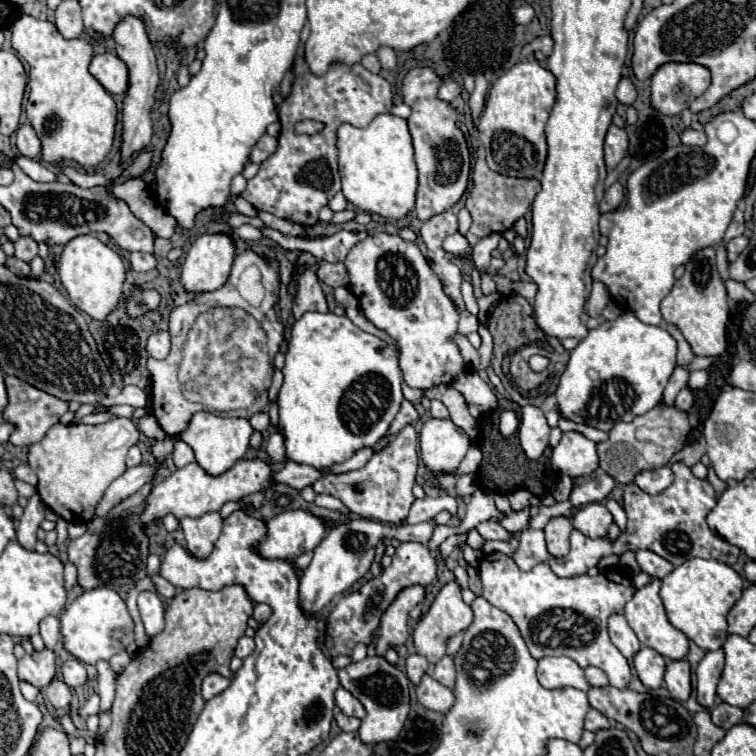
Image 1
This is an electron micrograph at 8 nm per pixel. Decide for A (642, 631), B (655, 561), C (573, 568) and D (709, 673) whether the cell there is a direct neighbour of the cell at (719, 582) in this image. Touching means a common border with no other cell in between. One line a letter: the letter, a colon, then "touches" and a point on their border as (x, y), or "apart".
A: touches (666, 614)
B: touches (668, 573)
C: touches (705, 558)
D: touches (713, 650)

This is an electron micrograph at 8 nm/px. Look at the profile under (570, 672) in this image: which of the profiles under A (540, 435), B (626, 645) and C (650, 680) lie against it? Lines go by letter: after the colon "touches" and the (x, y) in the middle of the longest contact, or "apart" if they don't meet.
A: apart
B: apart
C: apart

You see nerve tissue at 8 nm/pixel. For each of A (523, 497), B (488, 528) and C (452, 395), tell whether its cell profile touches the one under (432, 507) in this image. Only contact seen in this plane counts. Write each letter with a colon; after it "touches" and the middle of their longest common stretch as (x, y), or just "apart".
A: apart
B: apart
C: apart

